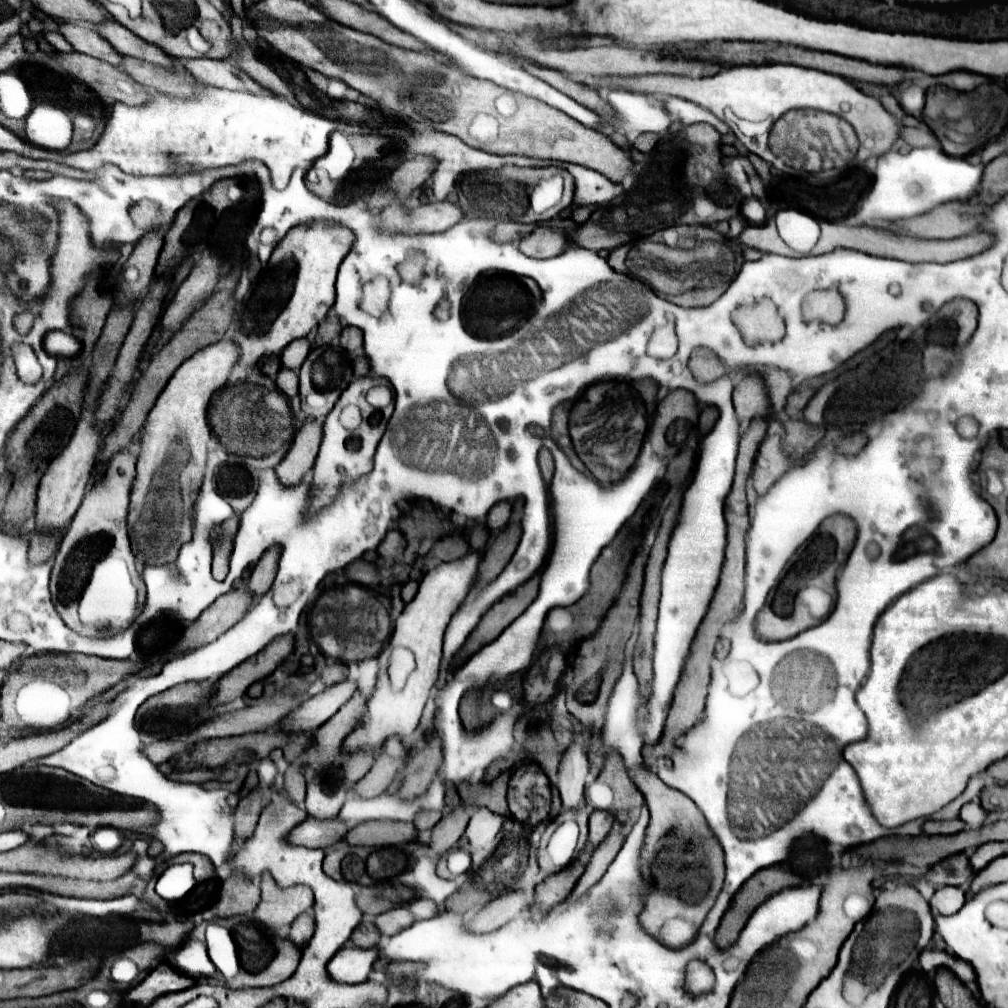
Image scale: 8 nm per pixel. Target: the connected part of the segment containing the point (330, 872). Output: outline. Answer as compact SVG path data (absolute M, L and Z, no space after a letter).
M334 848L334 850L328 850L326 852L326 858L324 858L324 872L326 876L334 878L334 880L342 880L342 872L340 872L340 862L344 858L344 850L342 848Z

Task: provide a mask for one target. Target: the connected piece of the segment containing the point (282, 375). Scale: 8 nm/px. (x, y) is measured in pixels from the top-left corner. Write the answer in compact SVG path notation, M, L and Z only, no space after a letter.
M282 368L278 372L278 378L276 378L276 384L278 388L288 396L296 396L298 394L298 374L296 372L290 372L290 368Z

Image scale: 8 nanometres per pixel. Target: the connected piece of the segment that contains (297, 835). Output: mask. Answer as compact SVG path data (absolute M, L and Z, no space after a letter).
M310 816L290 832L288 840L290 840L290 844L296 844L296 846L326 850L326 848L340 844L348 830L350 830L350 826L342 824L338 818L314 820Z

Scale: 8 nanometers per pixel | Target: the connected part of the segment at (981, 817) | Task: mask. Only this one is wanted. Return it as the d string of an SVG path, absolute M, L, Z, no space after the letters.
M968 802L962 806L960 810L960 818L970 826L970 828L978 828L986 822L986 810L978 804L978 802Z

